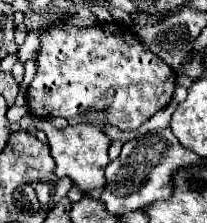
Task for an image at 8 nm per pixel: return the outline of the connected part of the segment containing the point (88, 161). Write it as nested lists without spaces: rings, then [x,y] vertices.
[[[38,120],[38,128],[46,132],[48,136],[48,144],[52,148],[52,156],[56,160],[56,168],[54,174],[58,178],[68,176],[82,192],[90,192],[96,188],[102,188],[106,184],[104,178],[104,168],[110,162],[108,158],[108,146],[110,146],[110,138],[98,130],[94,124],[76,124],[76,126],[68,126],[64,130],[54,128],[52,122],[48,120]]]

